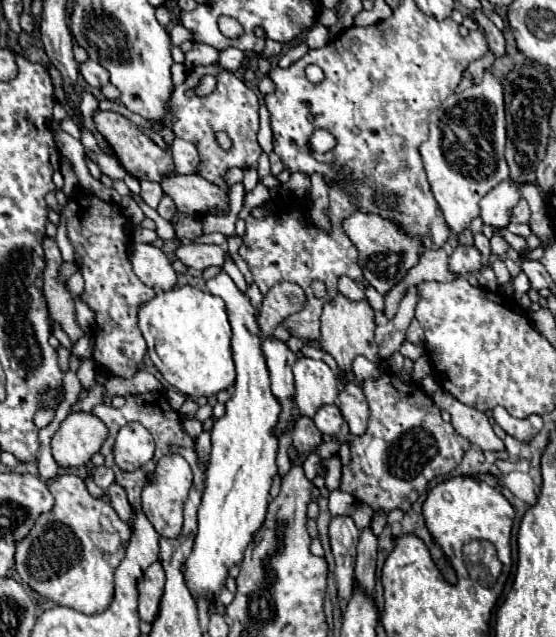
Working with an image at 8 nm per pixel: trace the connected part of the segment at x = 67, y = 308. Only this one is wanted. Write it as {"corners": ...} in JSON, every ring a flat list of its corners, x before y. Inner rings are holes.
{"corners":[[45,236,43,238,43,252,45,252,45,270,43,270,43,294,47,298,49,318,53,326,61,326,63,332,71,338,75,344,85,332,77,324,77,312,75,312,75,300,67,292,67,286,59,280,61,272,61,252,57,248,57,240]]}

